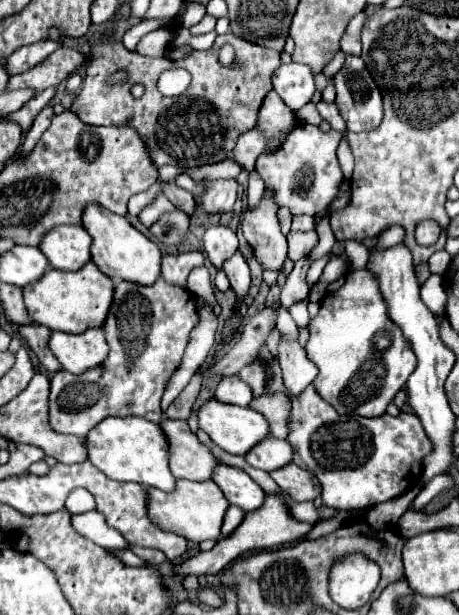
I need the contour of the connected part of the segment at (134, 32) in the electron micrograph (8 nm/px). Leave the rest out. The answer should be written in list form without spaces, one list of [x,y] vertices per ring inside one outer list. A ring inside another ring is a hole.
[[[152,19],[152,21],[140,21],[138,25],[130,27],[130,29],[124,33],[122,43],[126,45],[126,49],[128,49],[128,51],[136,51],[138,41],[140,41],[140,39],[142,39],[146,33],[150,33],[150,31],[154,31],[154,29],[158,29],[158,27],[162,27],[164,23],[170,23],[170,19]]]

